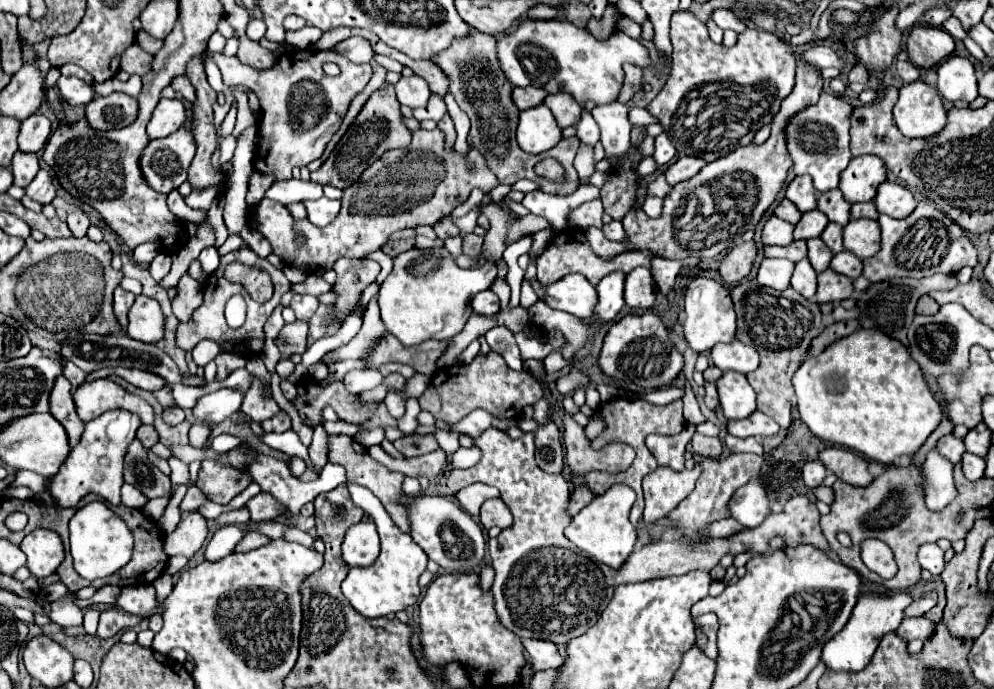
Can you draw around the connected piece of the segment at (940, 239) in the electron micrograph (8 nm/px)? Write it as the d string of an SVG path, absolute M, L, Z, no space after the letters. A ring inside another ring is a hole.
M920 201L918 207L904 219L880 215L878 223L882 227L880 251L874 257L862 261L862 275L872 283L888 277L928 277L934 273L958 273L964 265L976 265L976 249L962 227L926 201Z

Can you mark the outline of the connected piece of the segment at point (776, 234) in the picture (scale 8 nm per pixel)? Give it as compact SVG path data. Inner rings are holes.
M770 217L766 223L764 223L764 229L762 229L762 243L764 245L788 245L792 243L792 225L778 219L778 217Z

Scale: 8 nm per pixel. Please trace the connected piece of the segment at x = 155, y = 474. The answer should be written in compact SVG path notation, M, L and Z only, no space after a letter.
M134 439L134 443L128 447L126 461L124 461L124 481L134 485L148 499L164 497L172 489L170 477L164 475L156 465L148 461L146 451L138 439Z

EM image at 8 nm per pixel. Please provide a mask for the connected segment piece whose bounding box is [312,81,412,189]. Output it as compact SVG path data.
M386 81L364 103L362 111L358 113L358 117L354 119L350 129L342 135L336 149L328 155L328 159L322 163L322 167L312 173L312 181L320 183L320 185L328 183L332 187L346 189L354 181L358 181L360 175L368 169L368 165L372 165L376 159L380 159L384 155L384 151L408 147L410 141L412 141L412 131L404 125L404 119L400 113L400 103L394 93L394 85Z

